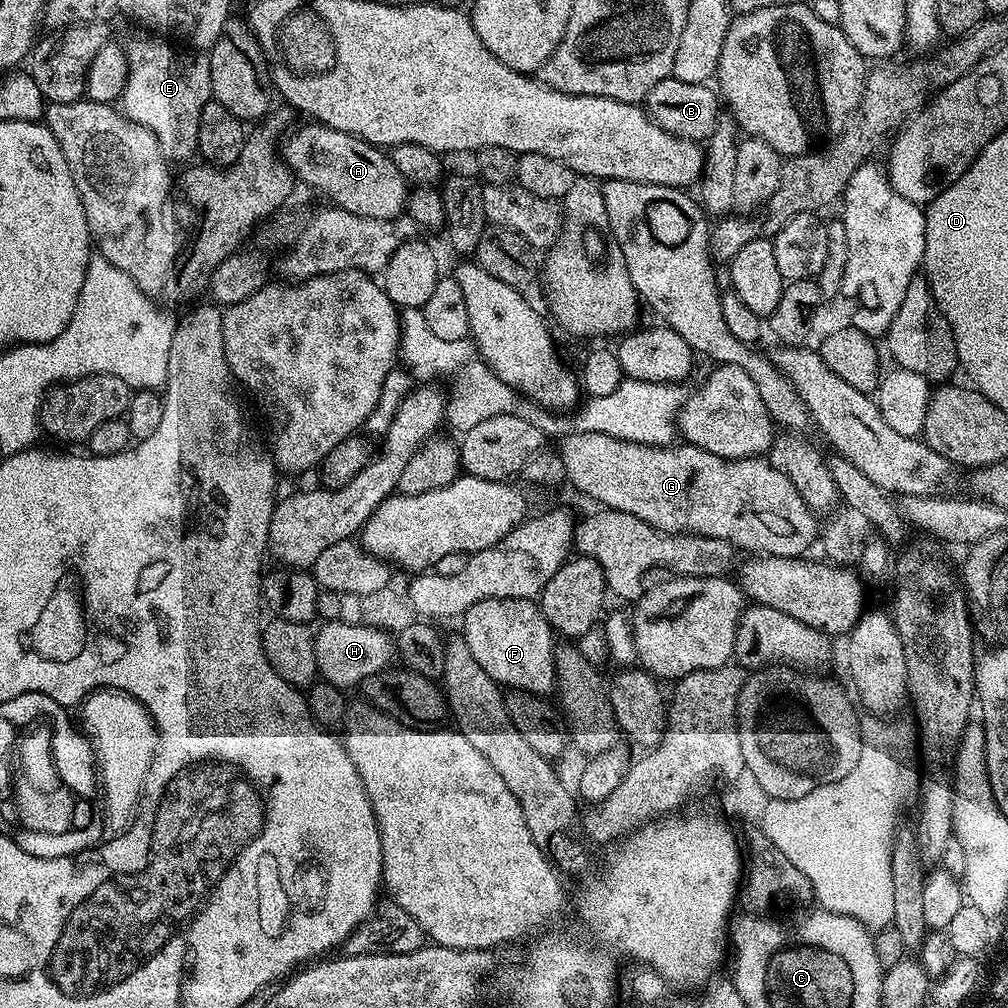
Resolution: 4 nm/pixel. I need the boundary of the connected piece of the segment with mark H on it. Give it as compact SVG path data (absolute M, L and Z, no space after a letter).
M340 619L320 624L315 629L316 671L319 679L330 682L345 690L355 689L370 674L378 674L389 667L394 660L394 640L387 631L371 625L349 624Z

